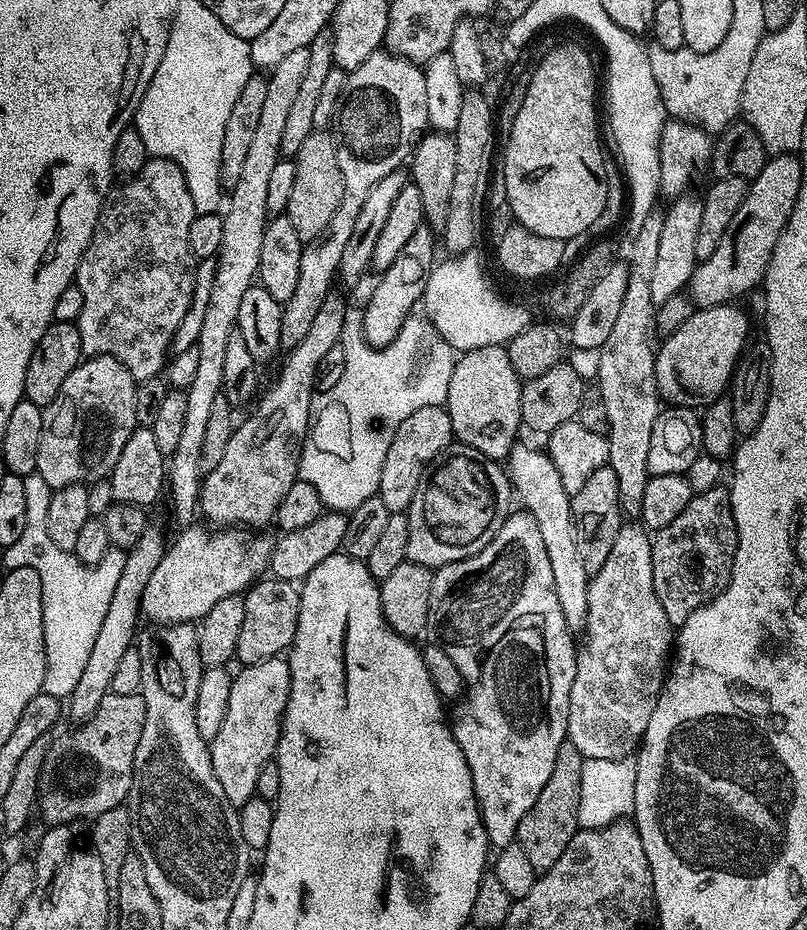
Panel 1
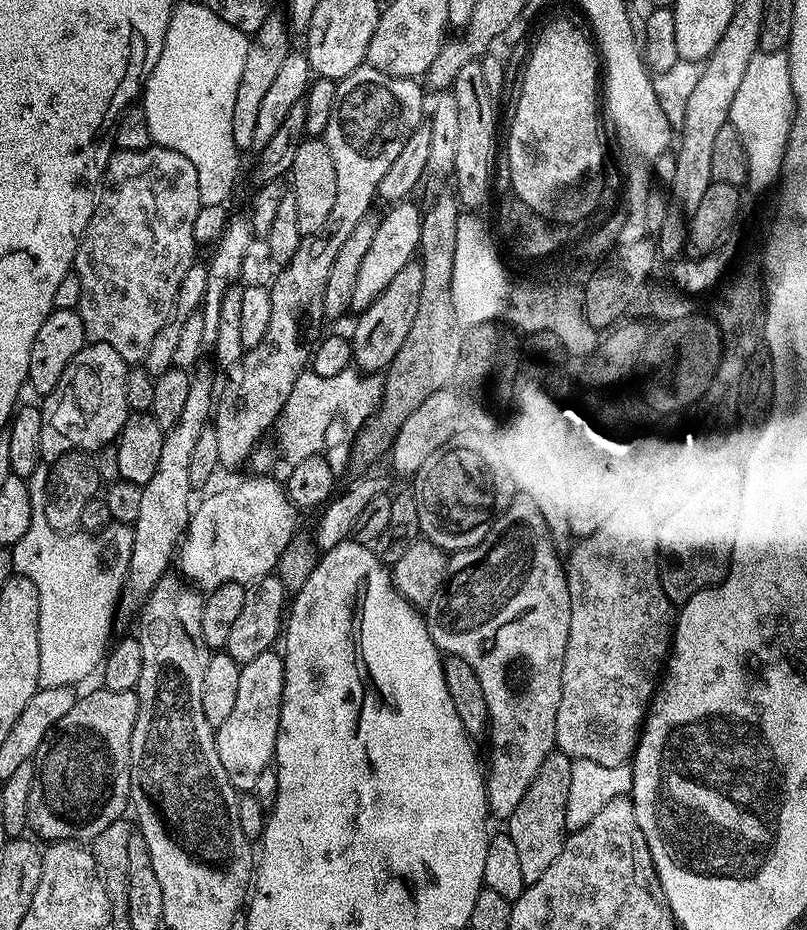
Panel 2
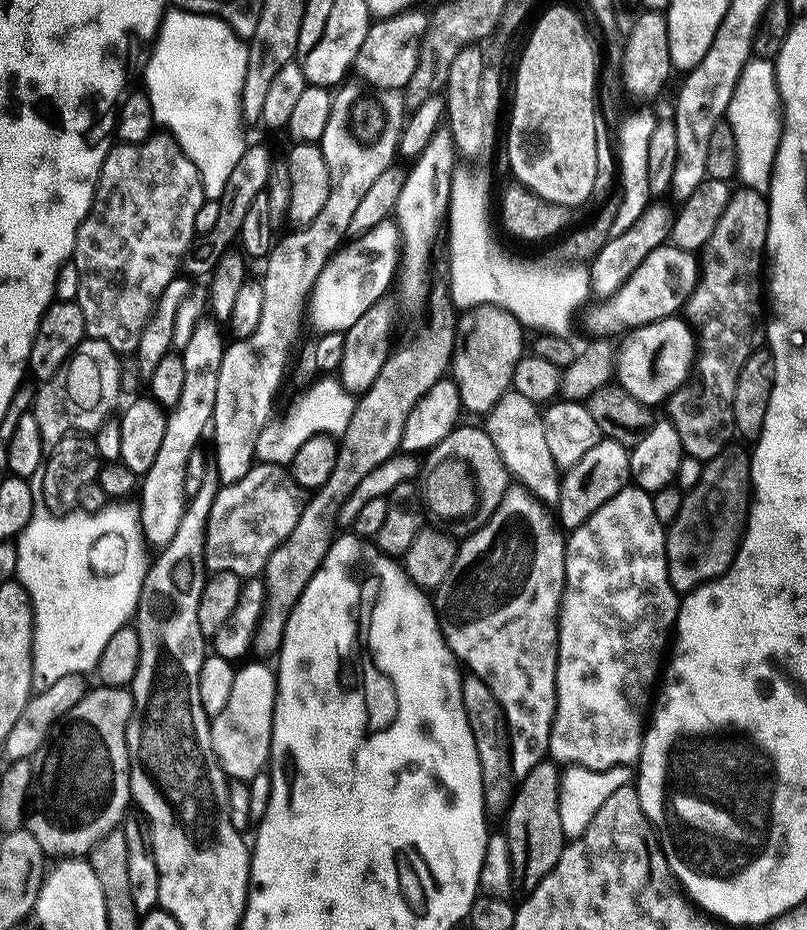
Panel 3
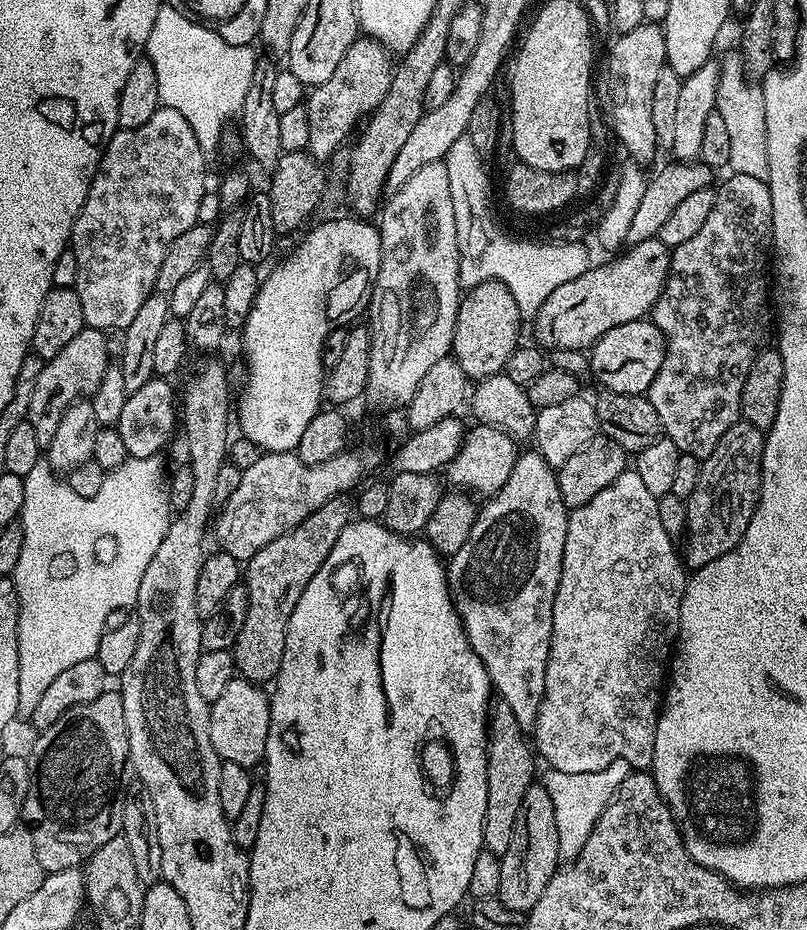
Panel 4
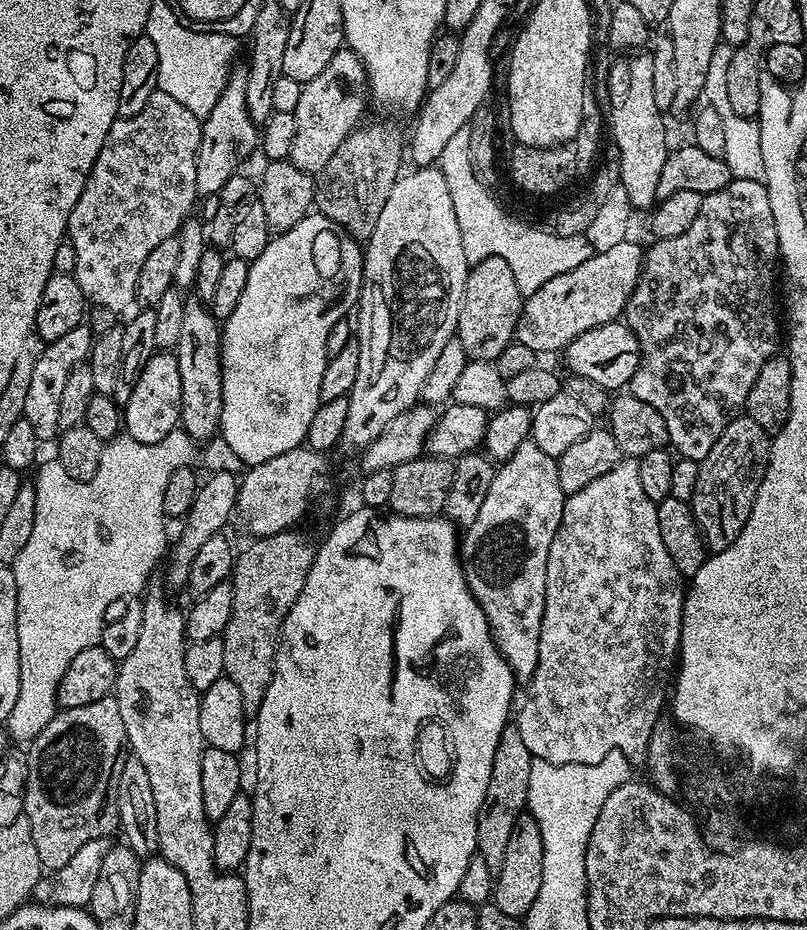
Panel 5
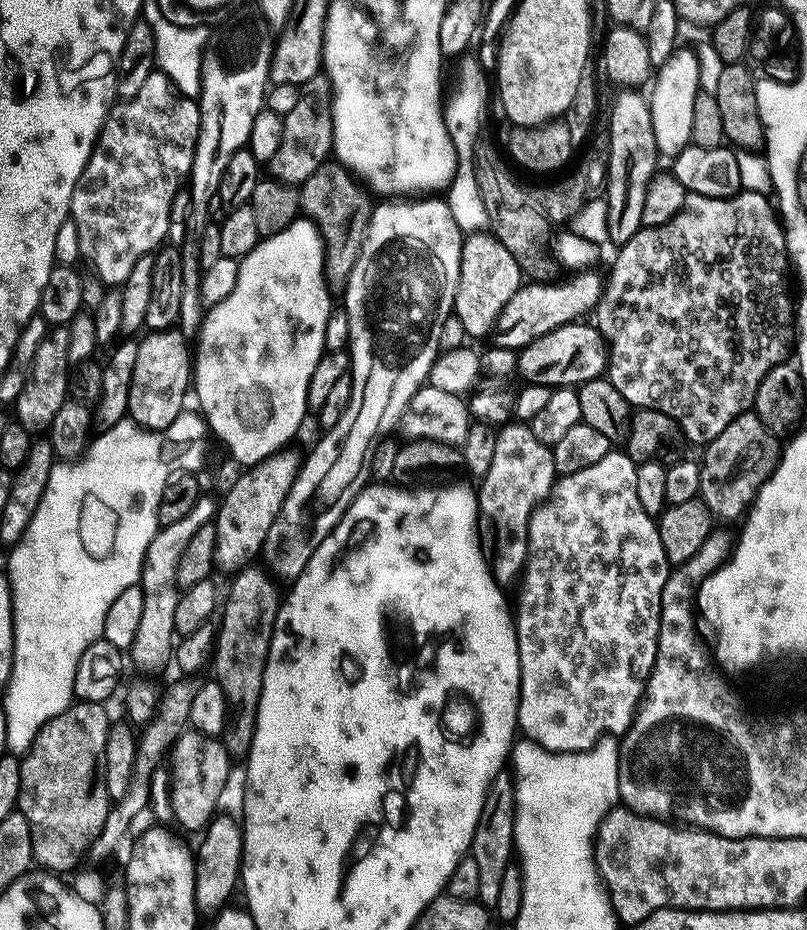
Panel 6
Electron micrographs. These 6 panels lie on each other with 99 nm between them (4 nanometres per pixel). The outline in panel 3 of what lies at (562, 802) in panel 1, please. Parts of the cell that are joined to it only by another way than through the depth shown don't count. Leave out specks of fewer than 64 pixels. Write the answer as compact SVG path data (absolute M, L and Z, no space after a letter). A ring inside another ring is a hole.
M541 762L524 775L512 794L512 805L508 807L506 817L506 835L512 863L512 887L517 893L527 894L535 890L538 882L554 870L558 858L564 853L566 837L560 813L561 775L561 769L555 763Z

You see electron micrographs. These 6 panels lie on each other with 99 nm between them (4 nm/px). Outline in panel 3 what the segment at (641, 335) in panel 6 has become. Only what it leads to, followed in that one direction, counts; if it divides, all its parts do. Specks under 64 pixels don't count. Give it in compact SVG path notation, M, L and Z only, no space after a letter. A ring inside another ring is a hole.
M743 186L737 187L729 195L728 205L722 214L722 218L718 218L718 226L714 226L714 234L710 234L710 238L705 242L704 247L698 253L698 275L696 277L696 285L689 293L688 299L682 309L683 315L686 317L687 323L690 325L694 333L694 371L691 373L690 379L681 384L666 401L667 419L671 421L674 430L678 432L678 438L682 442L685 453L694 458L698 458L702 462L713 460L722 449L729 447L731 436L734 436L734 386L738 386L738 374L742 370L742 366L746 366L746 358L750 358L750 354L761 351L762 345L766 340L766 304L760 301L760 292L762 296L762 276L760 280L760 267L766 264L766 249L768 246L768 202L761 193L750 190Z

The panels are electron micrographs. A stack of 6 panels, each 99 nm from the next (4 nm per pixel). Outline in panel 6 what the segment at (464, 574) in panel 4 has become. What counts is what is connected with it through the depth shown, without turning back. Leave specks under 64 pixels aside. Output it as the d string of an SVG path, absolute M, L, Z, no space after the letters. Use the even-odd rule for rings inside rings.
M509 422L497 431L494 462L479 481L478 512L482 523L478 531L490 557L492 575L497 581L512 580L521 575L528 562L528 527L532 512L547 500L558 479L551 447L534 438L524 422Z

